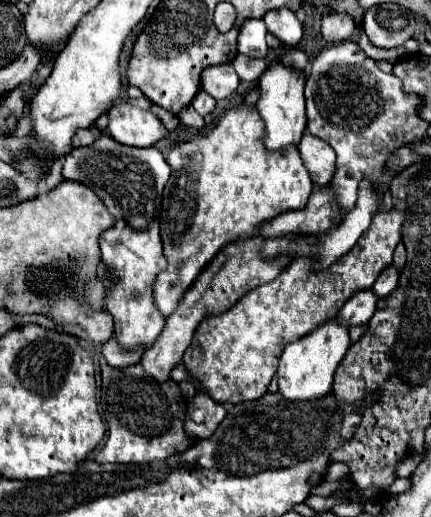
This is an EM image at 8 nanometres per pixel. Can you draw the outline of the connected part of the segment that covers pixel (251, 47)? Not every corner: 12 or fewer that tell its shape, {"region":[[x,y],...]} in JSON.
{"region":[[247,19],[239,31],[239,53],[265,57],[267,27]]}

